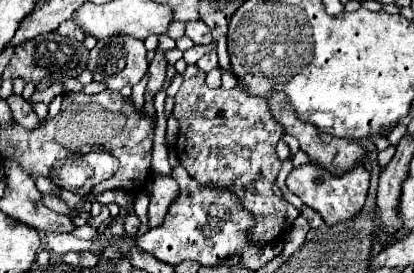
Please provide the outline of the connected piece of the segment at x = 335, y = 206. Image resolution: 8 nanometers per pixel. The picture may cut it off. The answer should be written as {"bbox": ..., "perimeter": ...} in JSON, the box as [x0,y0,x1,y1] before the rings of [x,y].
{"bbox":[286,162,370,224],"perimeter":[[[306,162],[298,168],[294,168],[286,178],[286,186],[290,188],[290,192],[294,192],[306,206],[320,212],[320,216],[324,218],[326,224],[336,224],[352,214],[358,214],[366,200],[368,182],[370,182],[370,174],[362,162],[356,162],[356,166],[352,170],[340,174],[340,176],[330,174],[326,168],[322,168],[314,162]]]}

